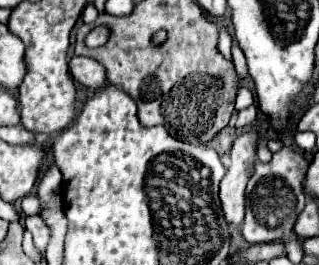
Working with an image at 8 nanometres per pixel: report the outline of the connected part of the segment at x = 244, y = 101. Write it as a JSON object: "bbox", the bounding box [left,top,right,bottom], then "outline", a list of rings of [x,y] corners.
{"bbox":[236,87,254,111],"outline":[[[240,87],[238,89],[238,97],[236,97],[236,111],[242,111],[246,107],[250,107],[254,103],[254,95],[250,93],[250,89]]]}

